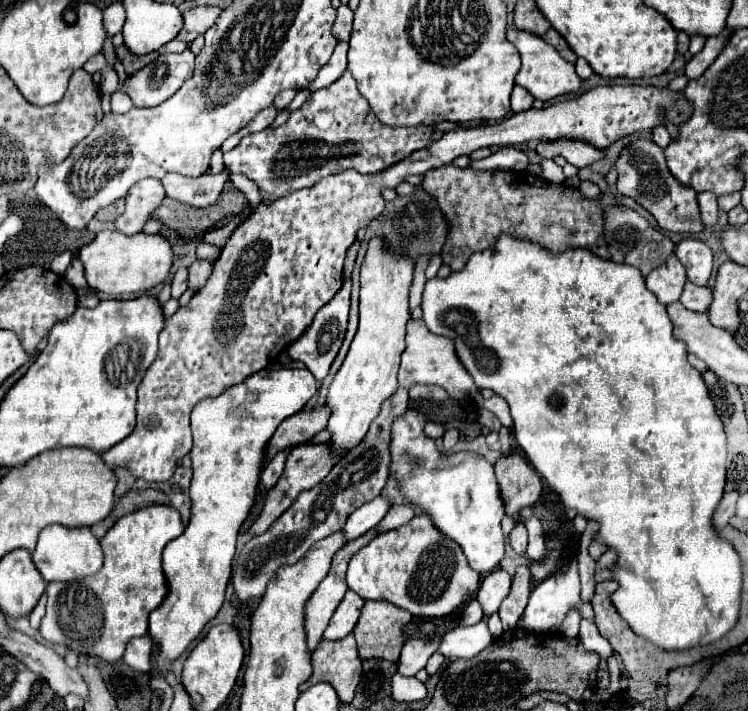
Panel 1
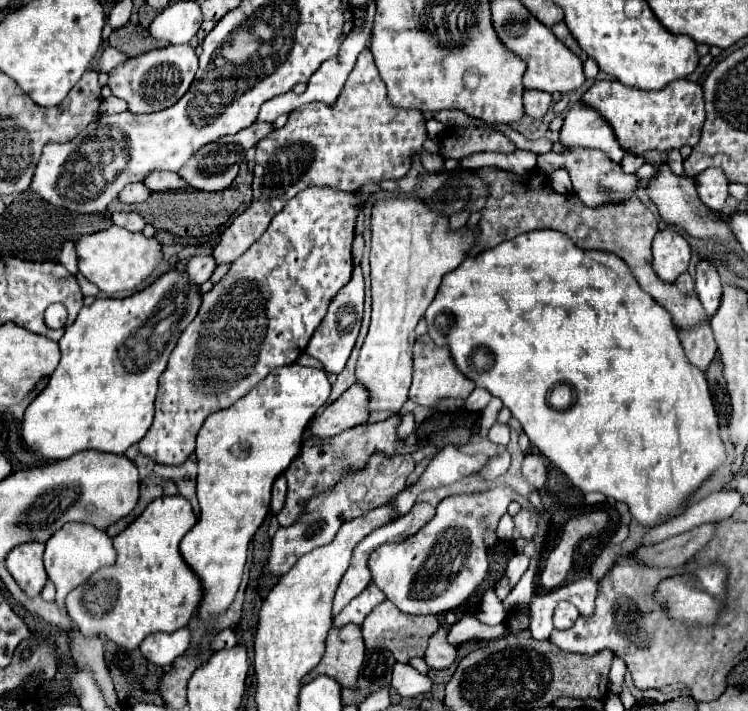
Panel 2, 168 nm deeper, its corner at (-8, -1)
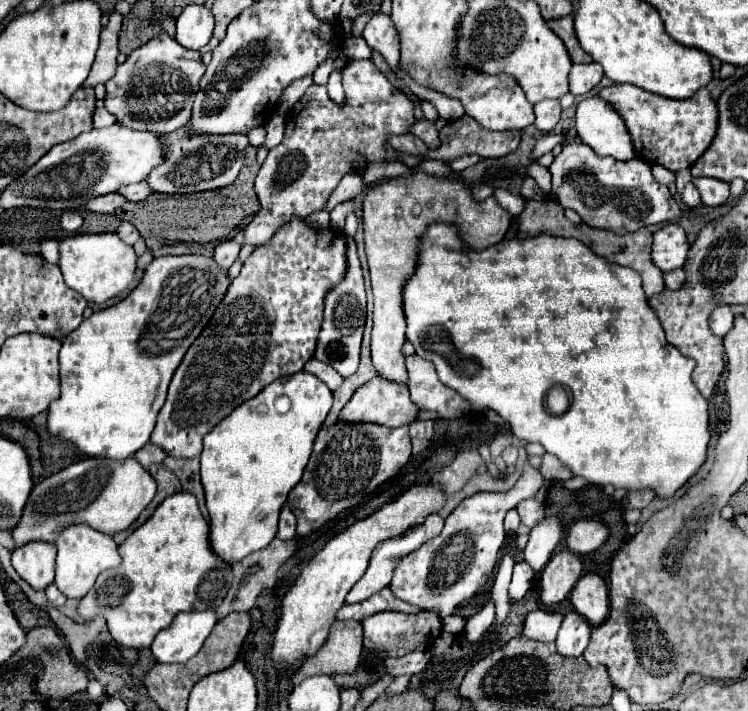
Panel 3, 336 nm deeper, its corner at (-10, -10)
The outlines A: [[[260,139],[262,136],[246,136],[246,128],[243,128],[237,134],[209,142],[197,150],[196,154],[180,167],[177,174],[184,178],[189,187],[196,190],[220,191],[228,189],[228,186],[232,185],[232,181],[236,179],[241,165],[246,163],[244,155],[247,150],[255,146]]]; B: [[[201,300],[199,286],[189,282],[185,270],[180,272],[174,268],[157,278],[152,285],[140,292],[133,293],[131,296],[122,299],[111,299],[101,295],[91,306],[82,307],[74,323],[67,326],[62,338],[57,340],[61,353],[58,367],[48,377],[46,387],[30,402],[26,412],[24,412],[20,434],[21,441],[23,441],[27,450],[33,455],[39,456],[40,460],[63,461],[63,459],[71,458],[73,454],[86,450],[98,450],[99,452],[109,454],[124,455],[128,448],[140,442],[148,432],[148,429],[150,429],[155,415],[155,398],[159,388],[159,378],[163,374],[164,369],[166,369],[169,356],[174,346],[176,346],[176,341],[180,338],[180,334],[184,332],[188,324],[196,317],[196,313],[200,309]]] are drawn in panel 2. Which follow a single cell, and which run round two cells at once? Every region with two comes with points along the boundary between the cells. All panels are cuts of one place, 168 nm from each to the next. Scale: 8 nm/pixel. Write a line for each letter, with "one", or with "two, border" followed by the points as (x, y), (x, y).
A: one
B: one

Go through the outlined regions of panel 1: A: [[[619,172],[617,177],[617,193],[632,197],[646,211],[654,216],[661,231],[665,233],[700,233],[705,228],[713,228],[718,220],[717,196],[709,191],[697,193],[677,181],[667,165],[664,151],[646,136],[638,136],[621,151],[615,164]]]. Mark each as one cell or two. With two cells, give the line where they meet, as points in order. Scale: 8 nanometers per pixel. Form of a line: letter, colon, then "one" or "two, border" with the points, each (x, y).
A: two, border (697, 193), (696, 200), (699, 215), (705, 227)

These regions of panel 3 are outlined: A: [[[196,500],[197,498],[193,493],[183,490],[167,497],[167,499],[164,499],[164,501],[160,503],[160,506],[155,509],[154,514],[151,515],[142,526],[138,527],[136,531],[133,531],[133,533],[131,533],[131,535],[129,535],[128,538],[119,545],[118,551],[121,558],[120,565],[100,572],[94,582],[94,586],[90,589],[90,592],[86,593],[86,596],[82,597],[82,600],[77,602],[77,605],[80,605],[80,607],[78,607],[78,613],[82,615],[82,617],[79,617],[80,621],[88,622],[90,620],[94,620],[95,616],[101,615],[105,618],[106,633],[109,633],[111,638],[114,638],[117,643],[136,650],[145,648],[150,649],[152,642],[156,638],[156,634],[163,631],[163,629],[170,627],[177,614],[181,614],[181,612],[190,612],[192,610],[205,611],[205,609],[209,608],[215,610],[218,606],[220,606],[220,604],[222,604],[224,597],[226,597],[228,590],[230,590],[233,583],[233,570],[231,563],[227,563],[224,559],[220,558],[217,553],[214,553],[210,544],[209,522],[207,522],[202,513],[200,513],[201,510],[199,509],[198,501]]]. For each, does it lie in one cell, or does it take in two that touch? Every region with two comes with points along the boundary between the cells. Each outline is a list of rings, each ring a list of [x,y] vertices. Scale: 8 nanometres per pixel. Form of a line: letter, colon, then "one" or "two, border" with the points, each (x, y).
A: one

